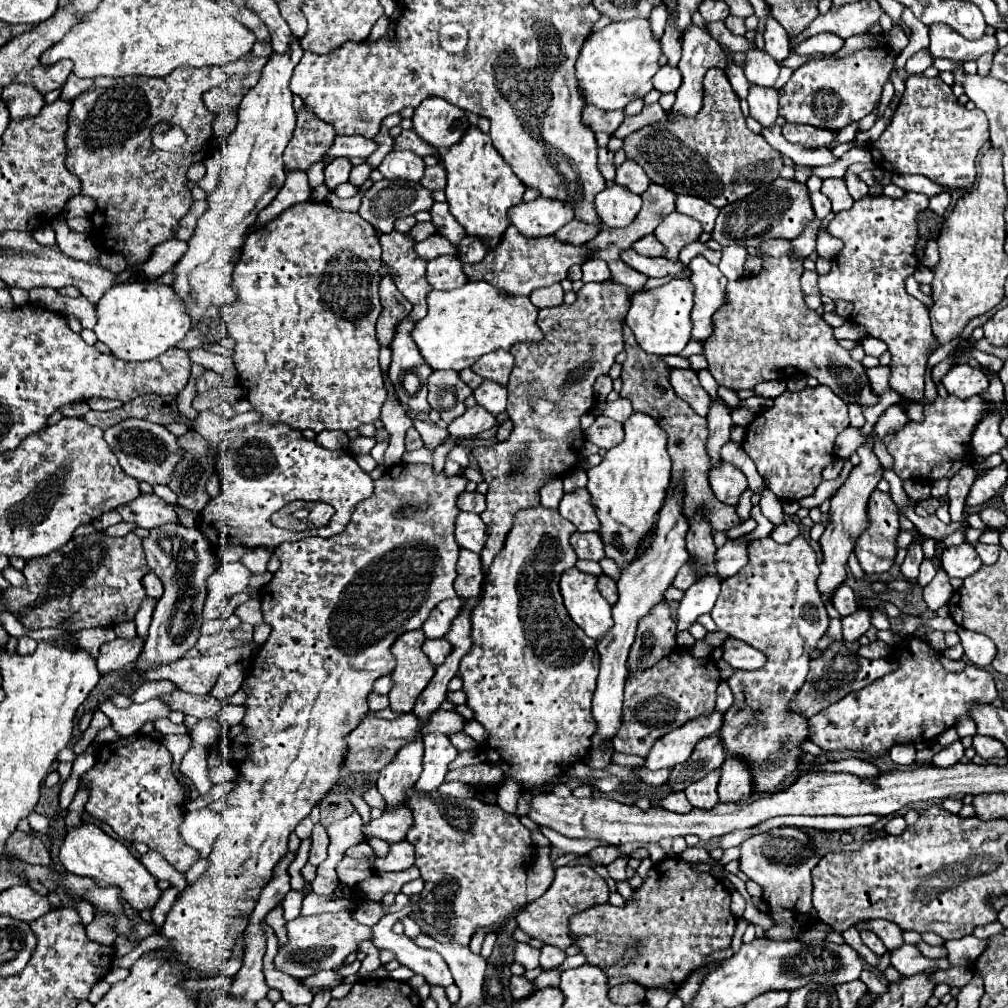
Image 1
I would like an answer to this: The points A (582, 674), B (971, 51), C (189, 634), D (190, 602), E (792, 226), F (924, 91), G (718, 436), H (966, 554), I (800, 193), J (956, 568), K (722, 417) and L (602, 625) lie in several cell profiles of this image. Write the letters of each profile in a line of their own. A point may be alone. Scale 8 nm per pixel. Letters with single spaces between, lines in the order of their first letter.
A
B
C D
E I
F
G K
H J
L

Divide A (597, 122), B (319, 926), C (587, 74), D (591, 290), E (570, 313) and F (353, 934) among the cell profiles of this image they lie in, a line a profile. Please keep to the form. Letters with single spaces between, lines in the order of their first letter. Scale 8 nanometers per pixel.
A
B F
C
D E

